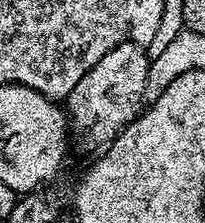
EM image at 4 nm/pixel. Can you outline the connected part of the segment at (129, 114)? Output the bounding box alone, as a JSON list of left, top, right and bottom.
[66,41,149,146]

